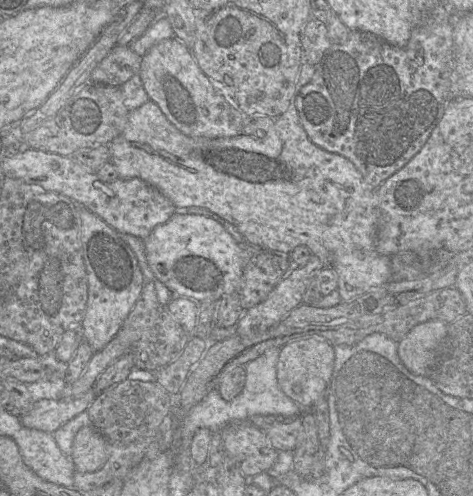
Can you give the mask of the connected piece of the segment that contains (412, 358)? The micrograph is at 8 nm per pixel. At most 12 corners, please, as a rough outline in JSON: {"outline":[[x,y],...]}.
{"outline":[[430,320],[398,342],[410,372],[429,376],[448,327]]}

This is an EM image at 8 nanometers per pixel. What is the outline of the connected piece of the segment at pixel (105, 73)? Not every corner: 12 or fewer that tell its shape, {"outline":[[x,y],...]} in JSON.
{"outline":[[115,45],[90,81],[120,87],[139,73],[142,56]]}

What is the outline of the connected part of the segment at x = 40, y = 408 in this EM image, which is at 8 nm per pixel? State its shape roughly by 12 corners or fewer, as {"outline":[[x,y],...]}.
{"outline":[[92,388],[71,398],[38,400],[18,417],[27,428],[53,433],[87,411]]}

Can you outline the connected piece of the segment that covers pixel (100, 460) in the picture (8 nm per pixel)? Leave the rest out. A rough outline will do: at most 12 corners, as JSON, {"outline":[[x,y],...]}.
{"outline":[[93,425],[76,434],[70,459],[76,471],[95,472],[109,441]]}

